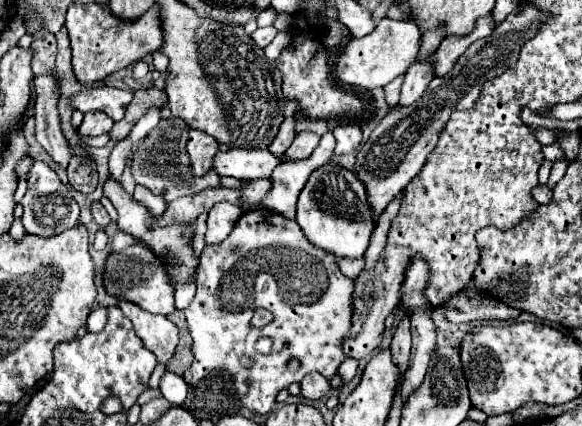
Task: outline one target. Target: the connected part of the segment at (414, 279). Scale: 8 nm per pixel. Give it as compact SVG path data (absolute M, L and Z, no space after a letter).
M415 254L411 260L409 260L409 266L405 270L405 280L401 284L401 304L409 310L411 314L411 334L413 334L413 348L411 348L411 360L409 360L409 368L405 372L405 378L401 382L401 400L403 400L403 406L407 404L409 396L419 388L419 384L423 382L425 374L427 374L427 368L429 368L429 362L433 358L433 352L435 352L435 344L437 344L437 328L431 320L431 312L433 312L433 306L429 304L429 300L425 298L425 290L429 286L429 264L427 260L421 256L421 254Z

